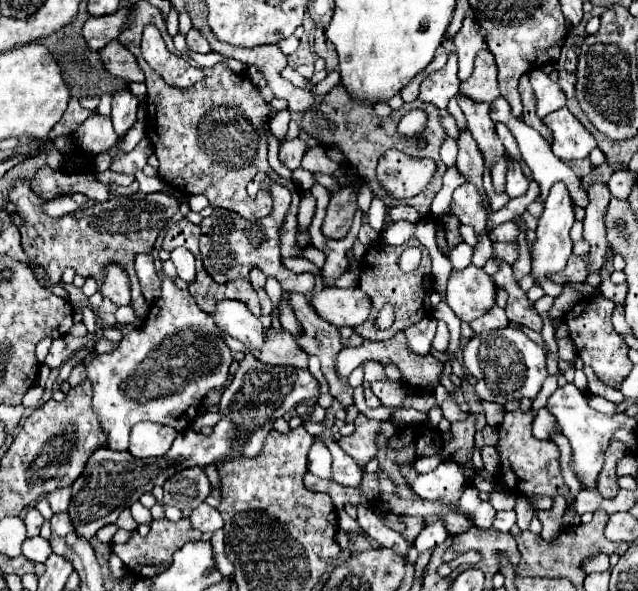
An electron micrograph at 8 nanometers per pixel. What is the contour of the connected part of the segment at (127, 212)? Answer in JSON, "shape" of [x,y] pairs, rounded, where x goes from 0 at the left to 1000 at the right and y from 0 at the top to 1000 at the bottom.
{"shape":[[[223,327],[204,333],[172,333],[163,343],[154,343],[141,354],[116,357],[110,364],[100,364],[94,371],[82,367],[60,367],[44,377],[34,377],[34,421],[47,438],[47,448],[66,448],[72,459],[72,479],[69,472],[60,472],[66,482],[96,482],[97,462],[103,452],[113,452],[122,465],[132,469],[150,469],[166,445],[185,445],[191,448],[207,475],[207,519],[213,523],[216,536],[229,536],[232,513],[219,492],[213,462],[210,462],[210,431],[216,428],[235,428],[241,421],[241,408],[257,387],[257,381],[270,371],[270,364],[279,357],[279,340],[273,333],[263,333],[260,327]]]}

